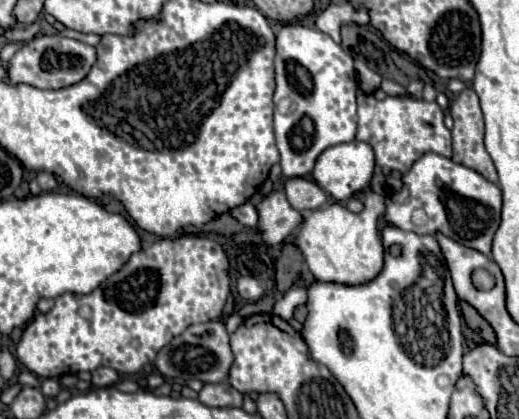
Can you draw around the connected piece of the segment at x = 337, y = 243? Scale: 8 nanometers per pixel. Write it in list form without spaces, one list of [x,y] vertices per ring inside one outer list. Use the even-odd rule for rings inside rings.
[[[368,192],[364,198],[364,210],[360,214],[350,212],[338,202],[326,208],[306,212],[296,232],[296,246],[304,254],[310,272],[316,280],[334,280],[340,284],[362,284],[382,268],[382,242],[378,234],[378,218],[384,212],[384,198],[376,192]]]

